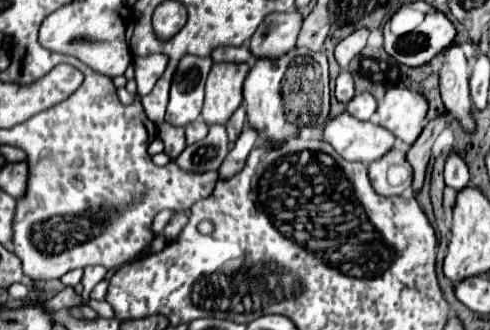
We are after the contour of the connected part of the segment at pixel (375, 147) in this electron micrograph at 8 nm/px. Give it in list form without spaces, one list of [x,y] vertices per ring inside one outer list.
[[[347,111],[327,122],[324,139],[346,159],[370,165],[394,147],[394,135],[372,121],[360,121]]]

